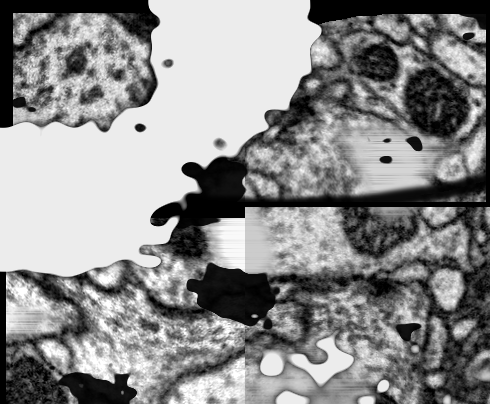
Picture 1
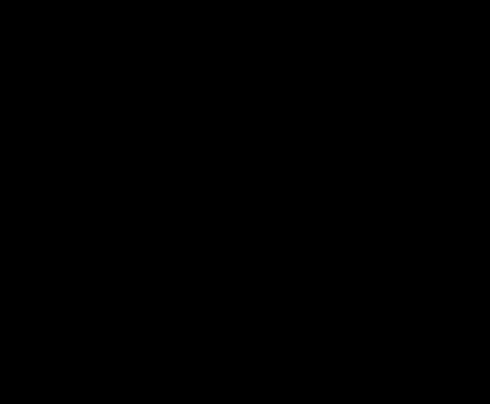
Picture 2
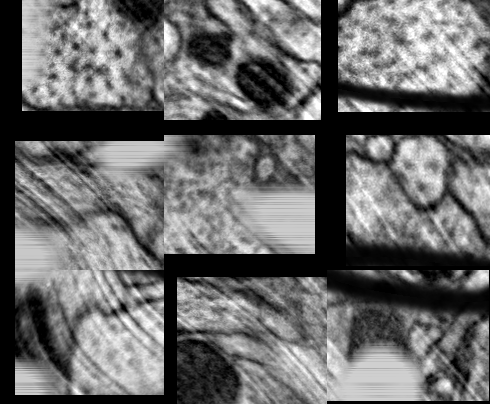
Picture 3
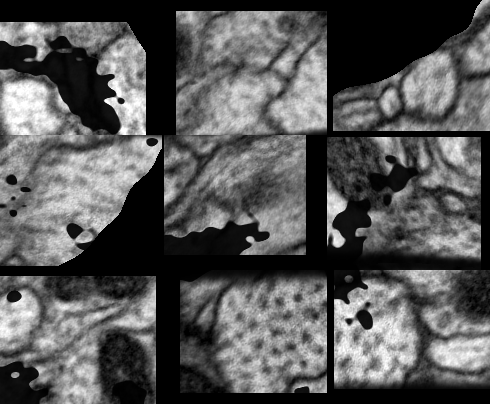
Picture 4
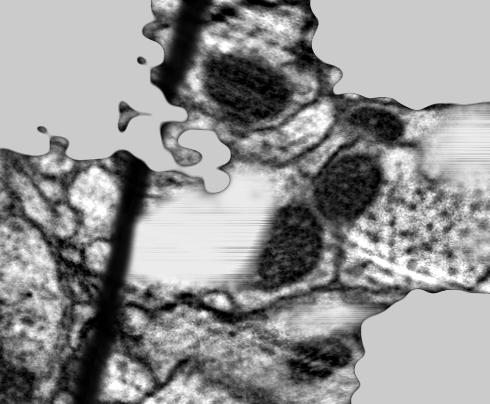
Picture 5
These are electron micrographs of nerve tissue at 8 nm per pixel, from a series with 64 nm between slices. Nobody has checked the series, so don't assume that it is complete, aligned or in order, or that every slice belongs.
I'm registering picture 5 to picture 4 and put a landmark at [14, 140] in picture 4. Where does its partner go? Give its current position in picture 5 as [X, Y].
[211, 324]

